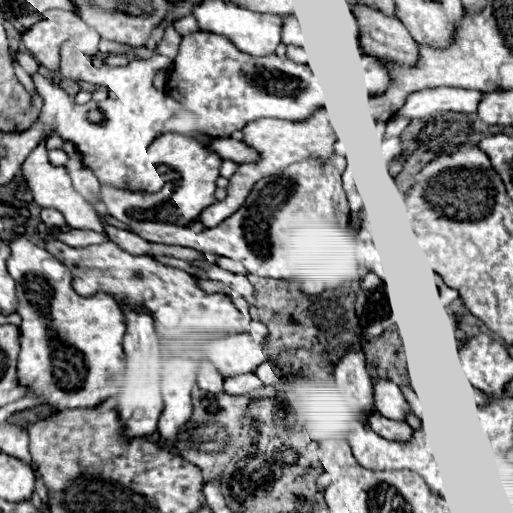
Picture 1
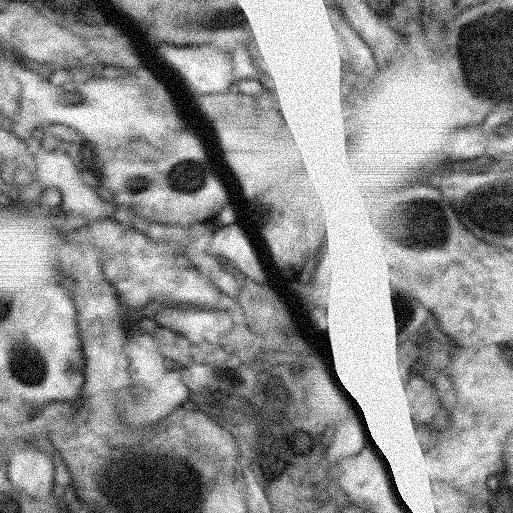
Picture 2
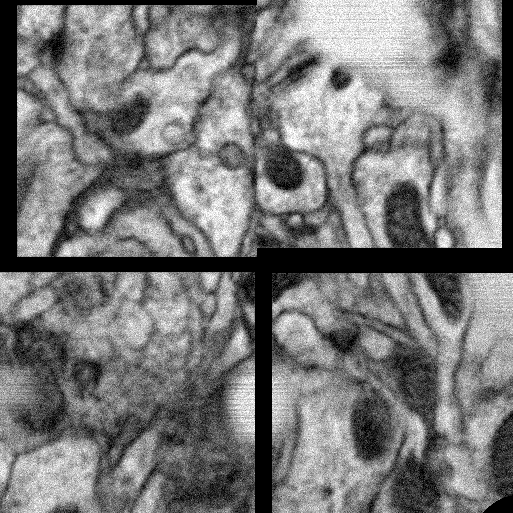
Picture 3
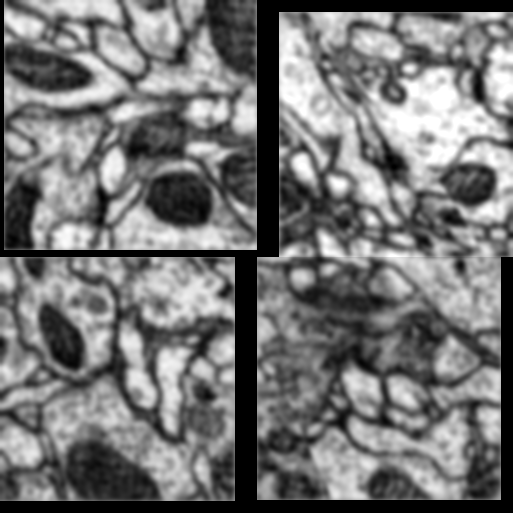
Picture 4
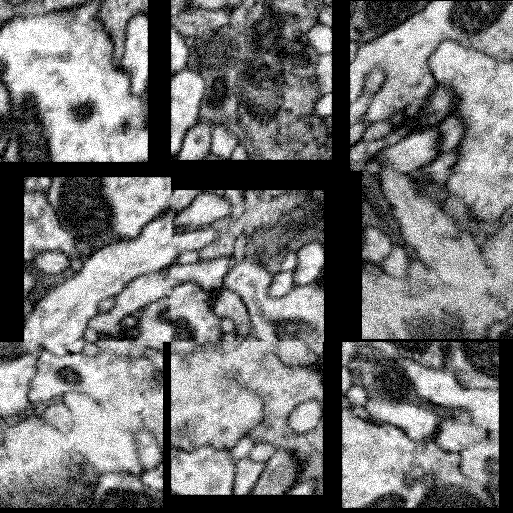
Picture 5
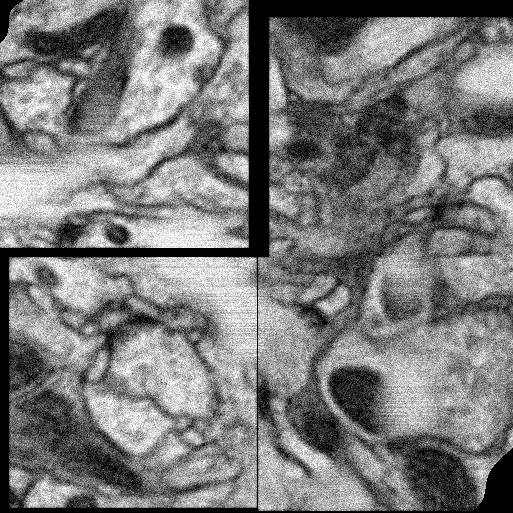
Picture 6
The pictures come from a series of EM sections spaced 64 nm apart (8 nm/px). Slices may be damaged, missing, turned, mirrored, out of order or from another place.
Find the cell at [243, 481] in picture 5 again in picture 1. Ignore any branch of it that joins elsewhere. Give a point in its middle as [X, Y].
[294, 34]

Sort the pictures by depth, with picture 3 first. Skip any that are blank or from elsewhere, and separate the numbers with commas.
3, 4, 1, 2, 6, 5

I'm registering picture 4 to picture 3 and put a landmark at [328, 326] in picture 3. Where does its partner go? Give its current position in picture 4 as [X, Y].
[82, 208]

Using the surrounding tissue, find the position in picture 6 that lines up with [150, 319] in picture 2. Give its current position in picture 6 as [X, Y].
[227, 152]

